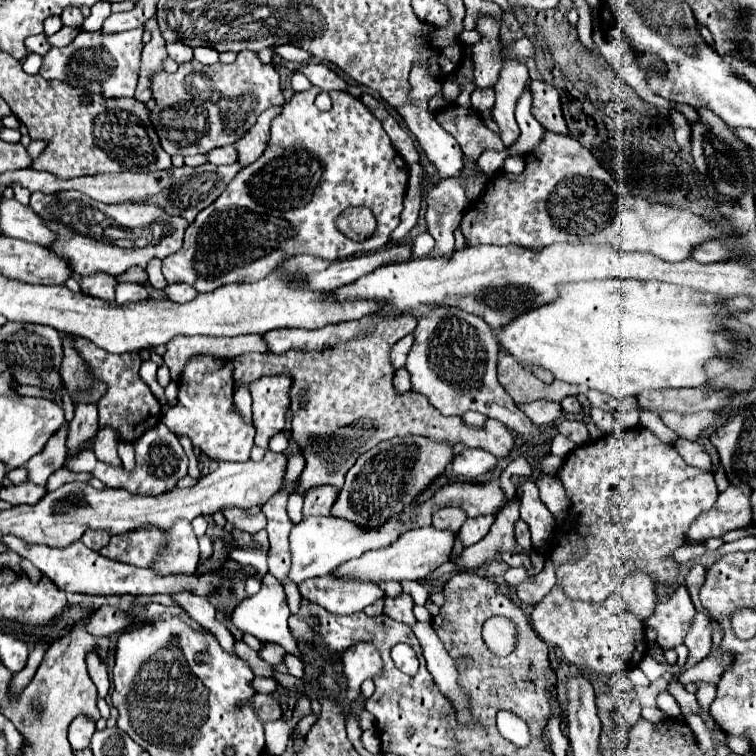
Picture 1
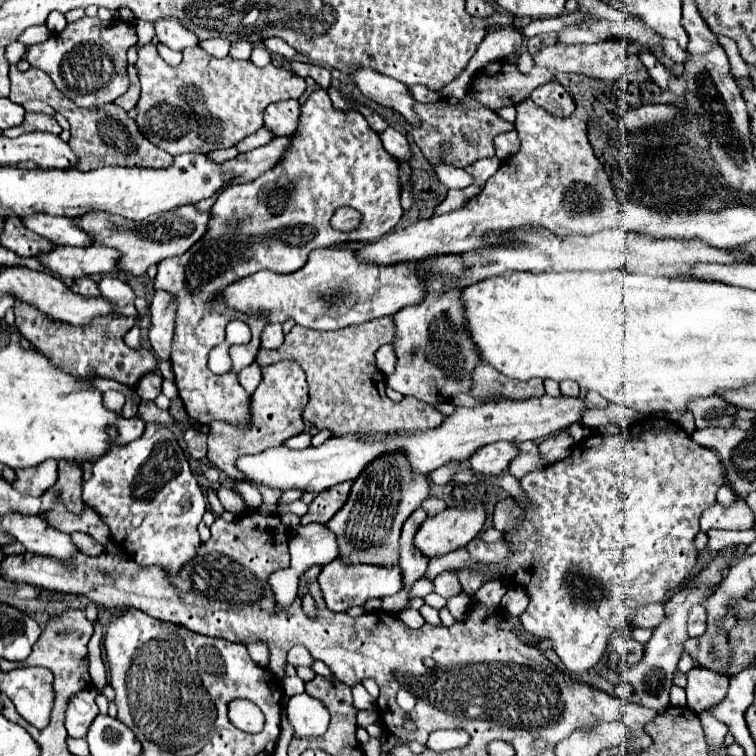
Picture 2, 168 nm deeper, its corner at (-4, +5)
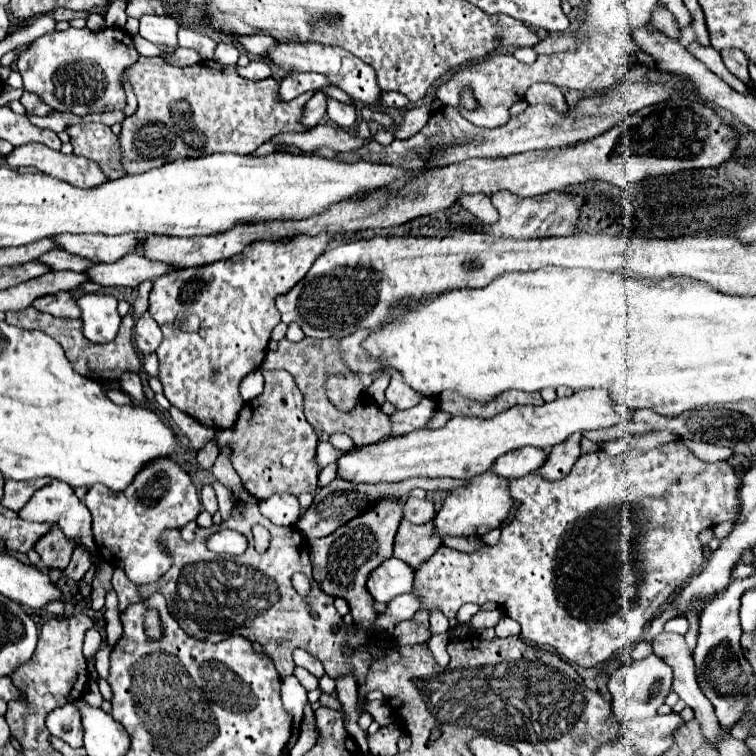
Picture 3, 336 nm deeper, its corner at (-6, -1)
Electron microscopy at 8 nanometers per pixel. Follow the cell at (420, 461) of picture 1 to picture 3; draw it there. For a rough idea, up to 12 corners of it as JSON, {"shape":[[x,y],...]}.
{"shape":[[380,500],[310,540],[314,580],[354,624],[378,614],[366,580],[392,556],[404,502]]}

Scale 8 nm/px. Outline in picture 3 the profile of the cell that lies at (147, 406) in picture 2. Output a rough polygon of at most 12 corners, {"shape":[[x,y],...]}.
{"shape":[[126,372],[120,386],[140,402],[146,400],[138,374]]}

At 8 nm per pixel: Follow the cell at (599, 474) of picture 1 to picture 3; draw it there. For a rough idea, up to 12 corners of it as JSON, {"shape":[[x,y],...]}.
{"shape":[[682,440],[510,480],[516,516],[440,546],[420,610],[496,602],[596,666],[740,510]]}

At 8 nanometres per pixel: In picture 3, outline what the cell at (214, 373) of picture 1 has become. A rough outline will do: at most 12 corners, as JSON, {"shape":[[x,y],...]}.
{"shape":[[342,236],[254,242],[156,278],[168,402],[232,428],[276,296]]}

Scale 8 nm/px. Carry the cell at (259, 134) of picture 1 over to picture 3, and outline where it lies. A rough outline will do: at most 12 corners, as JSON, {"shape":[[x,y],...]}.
{"shape":[[316,92],[304,108],[304,124],[314,128],[324,118],[328,96]]}

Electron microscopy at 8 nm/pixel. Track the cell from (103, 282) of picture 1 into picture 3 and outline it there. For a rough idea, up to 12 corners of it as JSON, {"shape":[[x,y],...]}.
{"shape":[[68,292],[40,296],[32,306],[58,318],[80,318]]}

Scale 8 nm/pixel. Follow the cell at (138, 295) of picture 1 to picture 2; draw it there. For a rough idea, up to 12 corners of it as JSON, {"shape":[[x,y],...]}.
{"shape":[[104,276],[100,292],[124,316],[138,316],[136,294],[120,278]]}

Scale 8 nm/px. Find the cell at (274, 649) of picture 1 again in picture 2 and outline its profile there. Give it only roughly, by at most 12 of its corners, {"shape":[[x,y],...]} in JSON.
{"shape":[[294,646],[286,662],[310,666],[314,658],[304,646]]}

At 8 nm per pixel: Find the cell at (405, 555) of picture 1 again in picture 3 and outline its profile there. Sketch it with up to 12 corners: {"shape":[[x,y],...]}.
{"shape":[[484,472],[450,490],[440,536],[482,536],[514,506],[508,480]]}

